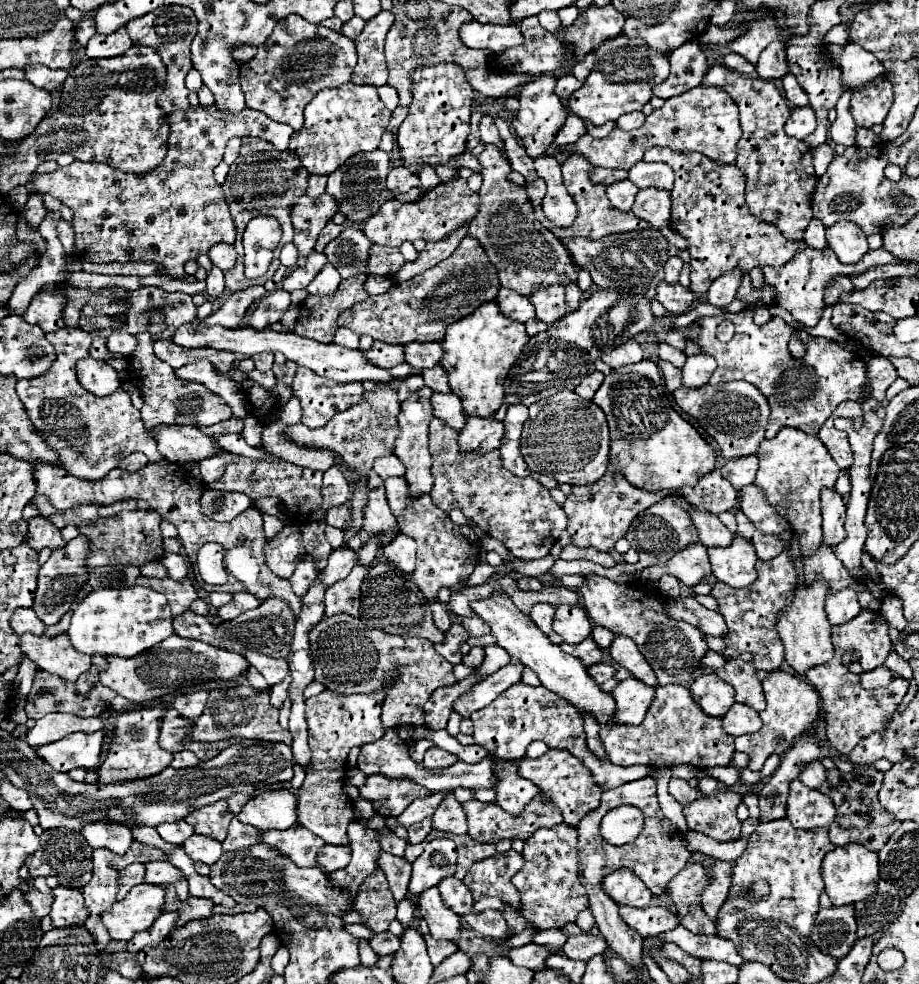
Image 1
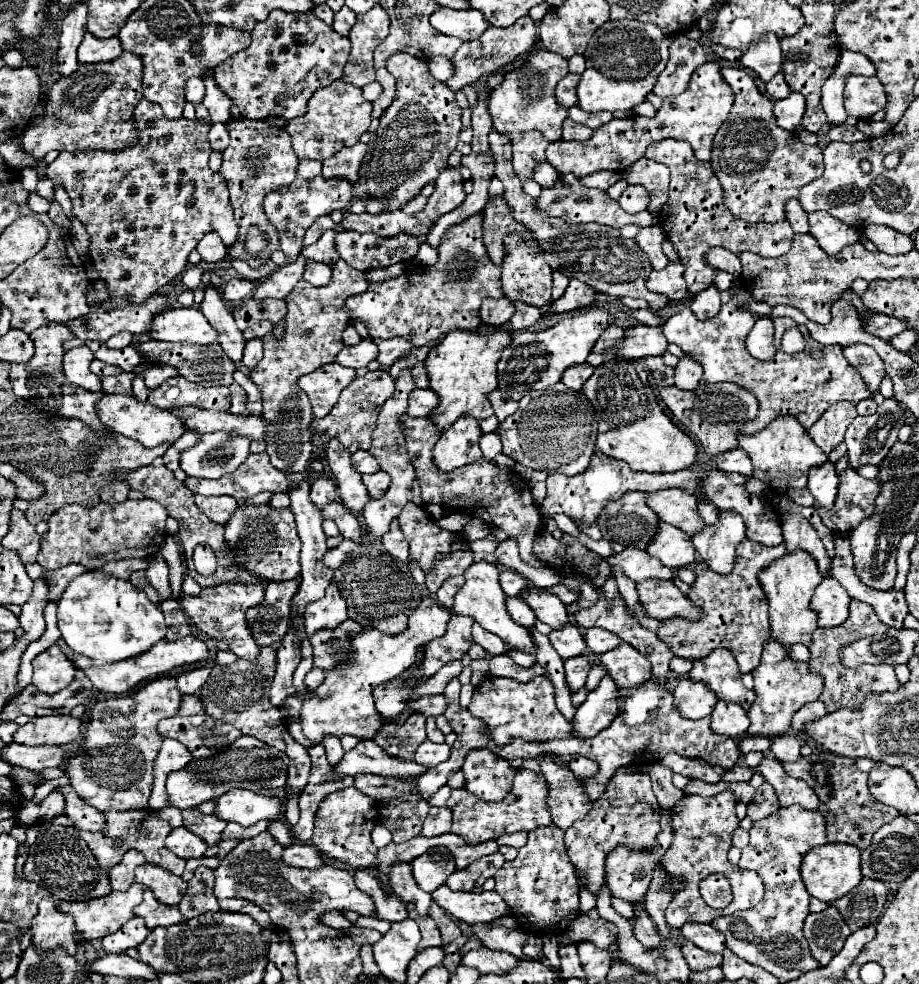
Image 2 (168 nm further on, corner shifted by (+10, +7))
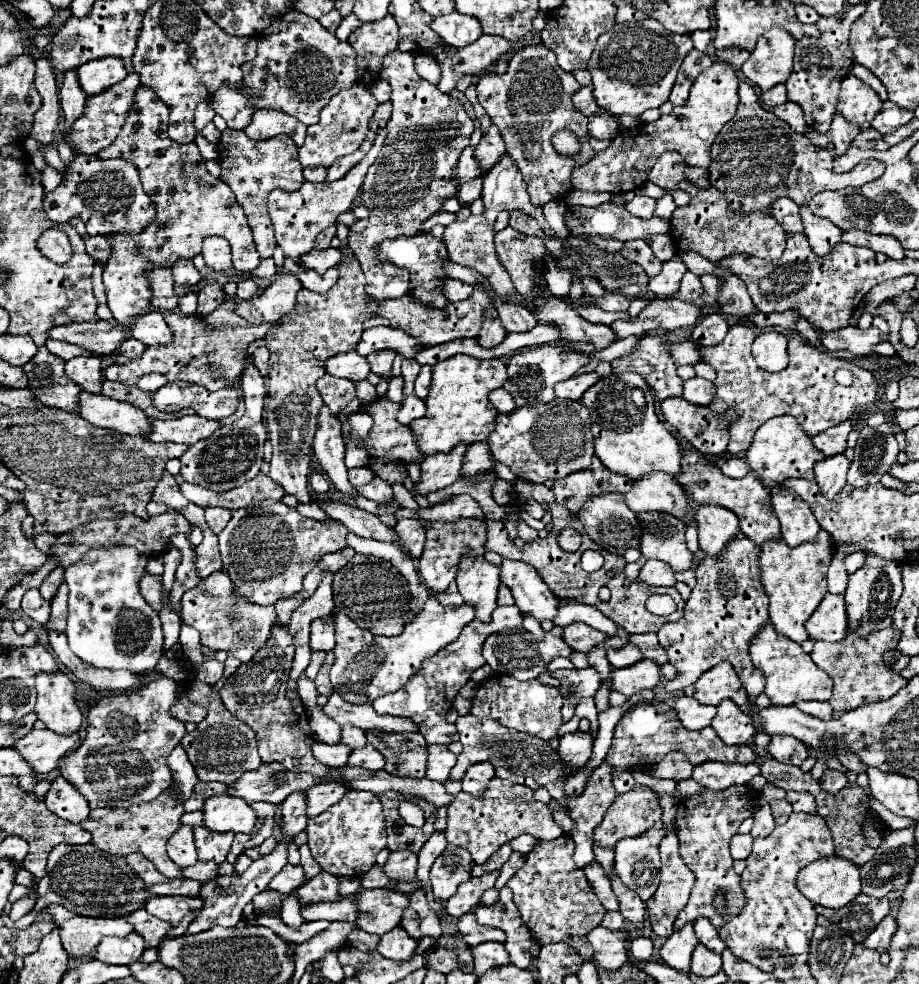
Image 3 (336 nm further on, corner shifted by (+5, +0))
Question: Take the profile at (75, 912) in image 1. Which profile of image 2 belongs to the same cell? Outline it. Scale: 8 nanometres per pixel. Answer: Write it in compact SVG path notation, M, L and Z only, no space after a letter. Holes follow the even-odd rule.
M46 896L38 904L38 914L32 920L32 942L38 950L48 950L54 946L66 948L68 954L76 954L76 942L74 942L74 924L72 916L66 912L60 912L56 908L58 900L54 896Z

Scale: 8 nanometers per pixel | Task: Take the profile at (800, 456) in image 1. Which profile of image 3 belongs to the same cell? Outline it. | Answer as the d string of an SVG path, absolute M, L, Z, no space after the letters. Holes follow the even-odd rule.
M785 415L785 417L773 417L757 429L757 435L755 435L751 447L747 449L745 461L749 463L751 471L755 471L759 475L759 479L763 479L763 483L767 487L774 487L789 477L815 479L813 465L817 461L821 461L823 457L825 455L821 455L821 451L817 451L817 447L813 447L811 437L805 435L805 431L799 427L797 419Z

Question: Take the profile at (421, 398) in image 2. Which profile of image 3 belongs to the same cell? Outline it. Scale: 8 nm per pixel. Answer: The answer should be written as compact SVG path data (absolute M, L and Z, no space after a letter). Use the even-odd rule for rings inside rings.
M407 395L401 401L401 411L397 415L397 421L409 425L413 419L419 419L421 415L425 415L425 401L417 399L417 395Z

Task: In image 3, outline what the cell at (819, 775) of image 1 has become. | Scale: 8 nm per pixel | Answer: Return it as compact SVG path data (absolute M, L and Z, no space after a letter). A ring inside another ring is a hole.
M773 735L769 741L767 751L773 759L787 763L787 765L801 765L809 757L809 749L799 739L793 739L791 735Z

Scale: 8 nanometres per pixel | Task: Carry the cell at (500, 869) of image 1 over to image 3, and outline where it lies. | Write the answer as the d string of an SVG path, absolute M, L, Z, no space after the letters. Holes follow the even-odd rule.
M491 871L491 873L485 873L483 877L471 877L469 881L461 883L457 893L451 899L445 901L447 915L461 917L461 915L469 913L477 905L477 901L483 895L483 891L491 889L495 885L497 877L499 877L499 871Z

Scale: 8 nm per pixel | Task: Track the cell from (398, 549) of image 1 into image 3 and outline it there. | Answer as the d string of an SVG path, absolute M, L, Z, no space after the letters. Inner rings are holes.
M401 519L395 527L401 545L411 553L413 559L419 559L425 545L425 529L419 519Z

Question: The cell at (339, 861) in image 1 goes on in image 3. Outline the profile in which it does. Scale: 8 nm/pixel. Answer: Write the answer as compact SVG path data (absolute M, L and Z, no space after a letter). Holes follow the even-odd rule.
M285 865L281 873L277 873L273 877L273 883L269 883L269 891L277 891L281 895L289 895L293 889L297 889L303 883L303 869L293 867L293 865Z

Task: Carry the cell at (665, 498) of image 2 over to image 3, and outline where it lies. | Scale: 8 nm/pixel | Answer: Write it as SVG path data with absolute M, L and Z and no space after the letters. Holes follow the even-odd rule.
M653 473L643 475L641 479L635 479L633 491L627 491L623 495L625 503L629 503L629 509L639 511L665 511L675 515L677 519L685 521L687 517L687 495L683 487L675 481L669 473Z

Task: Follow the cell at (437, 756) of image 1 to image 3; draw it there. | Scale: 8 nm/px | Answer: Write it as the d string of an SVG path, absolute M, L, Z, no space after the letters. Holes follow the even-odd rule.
M427 745L427 755L429 755L429 761L427 761L425 777L431 781L445 783L449 779L449 773L457 757L447 747L441 747L441 745Z

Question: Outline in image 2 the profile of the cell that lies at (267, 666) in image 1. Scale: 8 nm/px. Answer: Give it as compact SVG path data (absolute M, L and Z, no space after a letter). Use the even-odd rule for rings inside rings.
M218 584L212 588L202 588L202 592L198 596L188 596L188 594L180 594L180 606L186 612L190 624L198 626L202 632L210 634L212 638L224 640L228 644L228 648L238 656L238 658L246 658L246 660L256 660L256 656L260 656L260 648L256 646L254 640L250 640L250 630L246 626L246 618L244 612L250 606L260 604L264 596L264 588L262 584Z

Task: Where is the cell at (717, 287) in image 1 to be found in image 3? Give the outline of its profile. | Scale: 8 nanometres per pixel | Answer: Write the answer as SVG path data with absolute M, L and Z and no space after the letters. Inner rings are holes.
M709 313L705 315L695 327L693 327L693 343L697 343L699 347L709 347L709 345L717 345L725 339L729 331L729 325L725 321L725 317L721 313Z

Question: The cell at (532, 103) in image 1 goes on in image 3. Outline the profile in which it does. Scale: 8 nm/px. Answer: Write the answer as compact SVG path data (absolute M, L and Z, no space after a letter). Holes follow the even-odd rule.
M527 45L519 49L503 75L487 73L477 81L477 99L491 115L491 121L499 127L507 155L517 163L525 177L531 201L543 207L549 201L557 201L567 195L571 187L573 169L589 163L595 151L587 143L587 117L573 107L571 97L581 89L577 79L557 65L555 53L545 45ZM569 129L579 141L583 141L583 151L575 157L561 157L551 147L551 135Z

